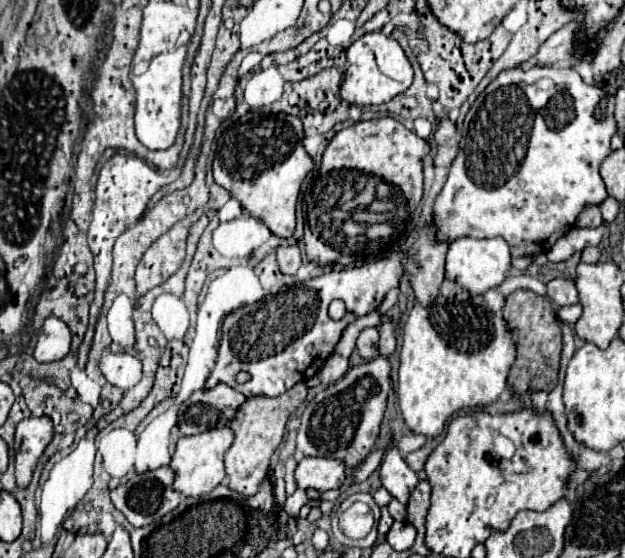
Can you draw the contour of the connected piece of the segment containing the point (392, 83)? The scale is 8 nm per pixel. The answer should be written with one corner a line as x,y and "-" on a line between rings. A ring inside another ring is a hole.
381,31
367,33
359,41
355,41
347,49
347,61
349,61
349,67
343,75
339,95
349,105
371,107
371,105
389,103
393,97
405,93
413,83
413,67
405,57
401,45
393,37
383,35

